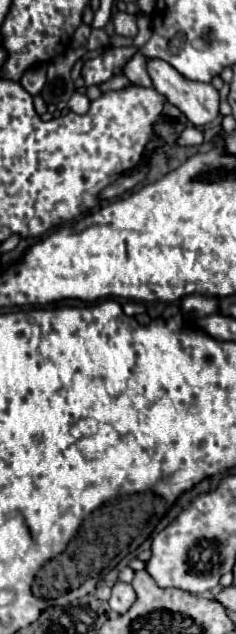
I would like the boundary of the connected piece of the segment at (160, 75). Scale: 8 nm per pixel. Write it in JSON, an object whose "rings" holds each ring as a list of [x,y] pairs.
{"rings":[[[145,59],[153,87],[167,97],[193,125],[207,125],[219,113],[219,91],[211,83],[189,81],[167,61]]]}

